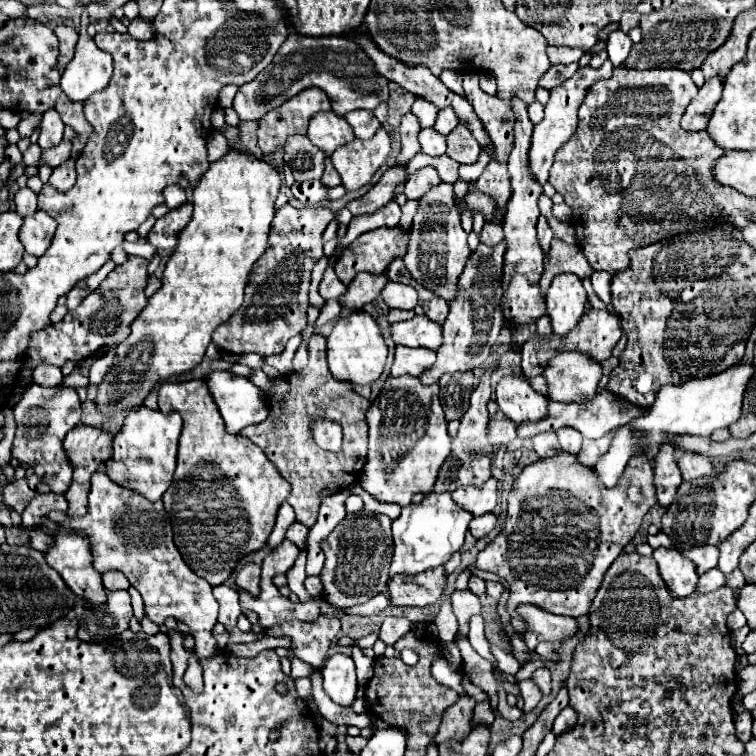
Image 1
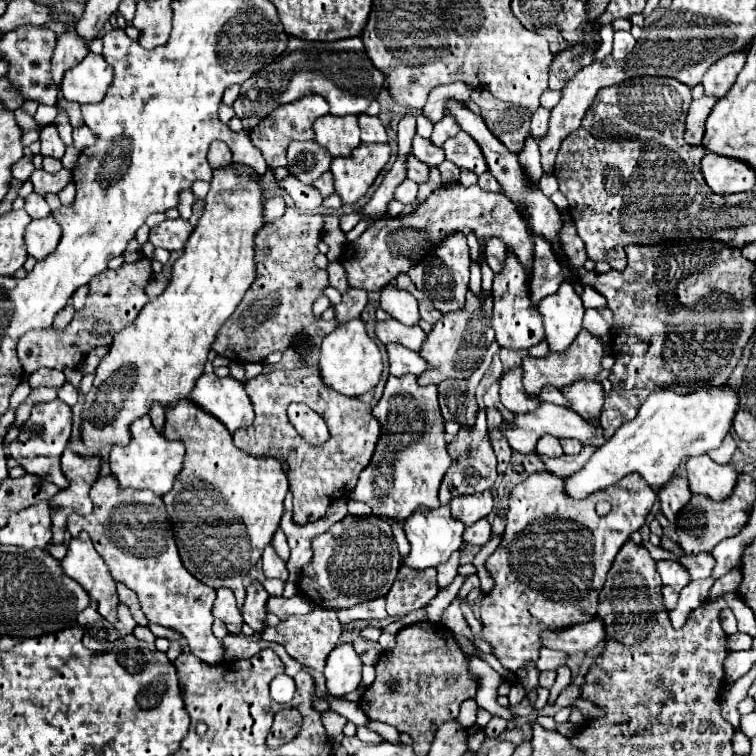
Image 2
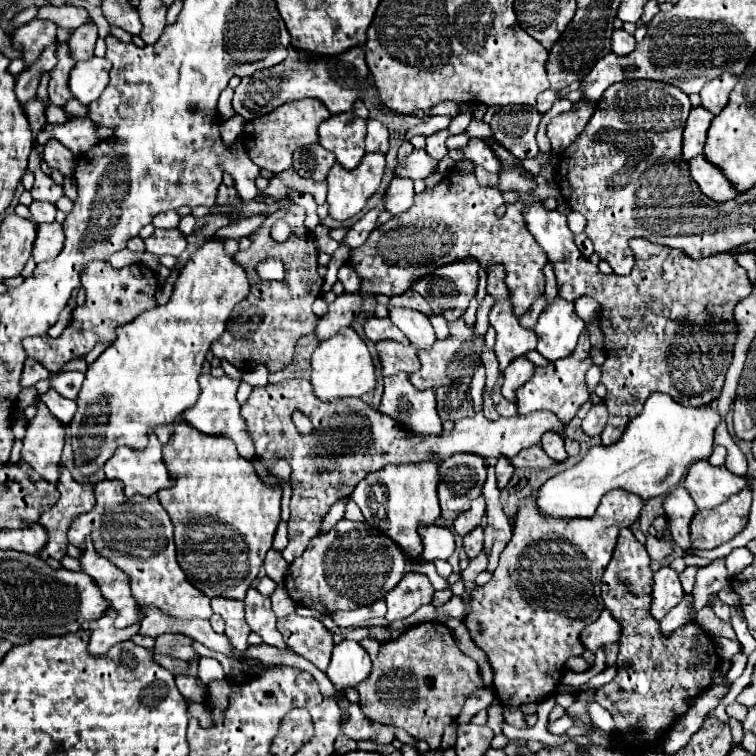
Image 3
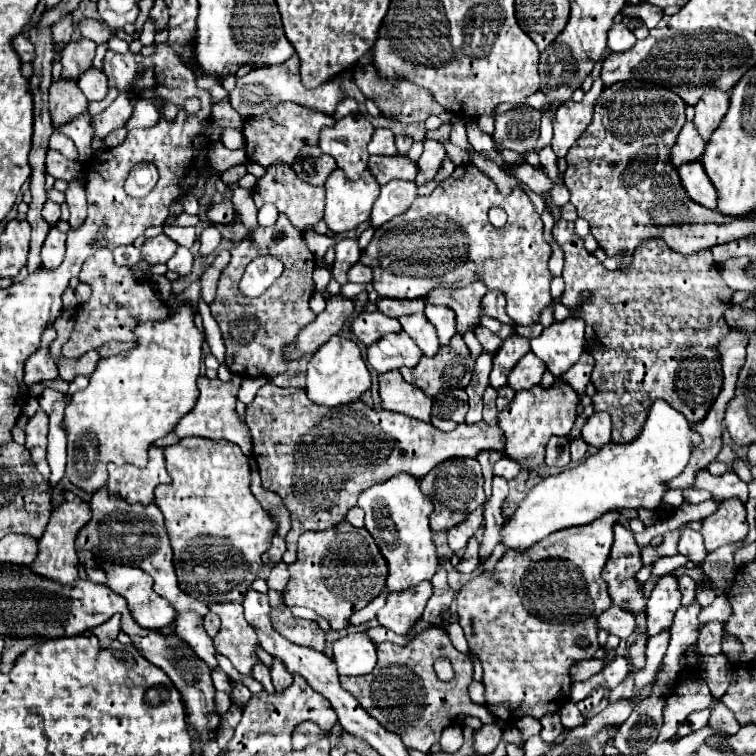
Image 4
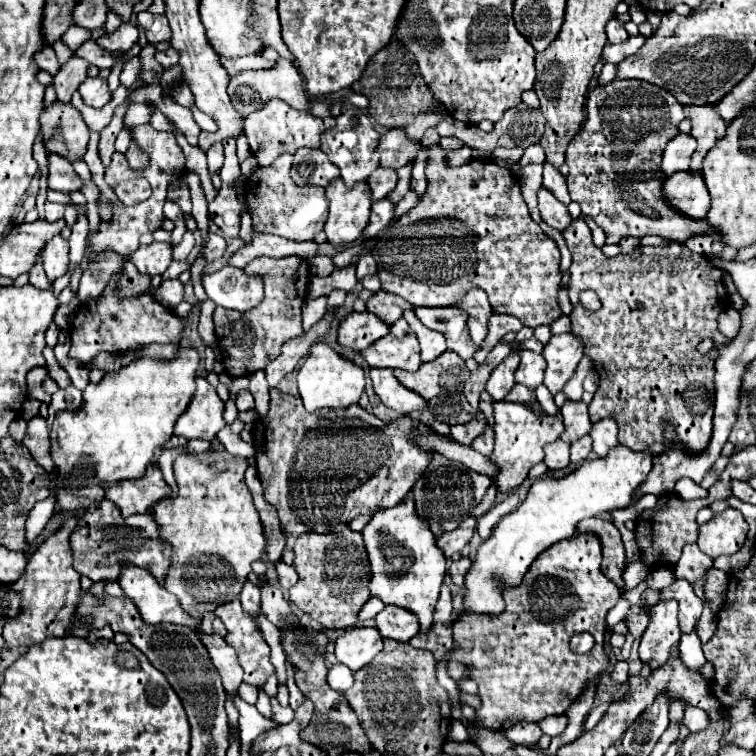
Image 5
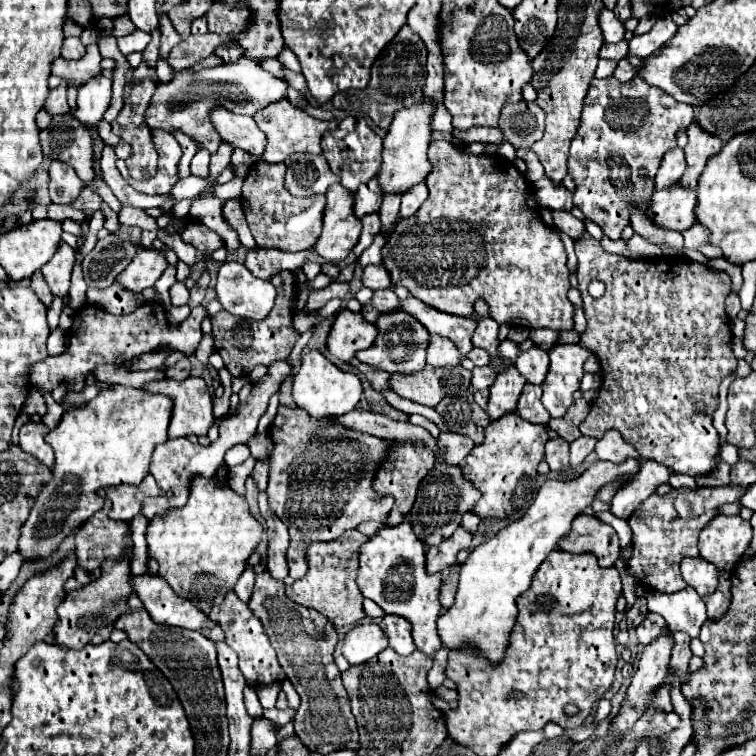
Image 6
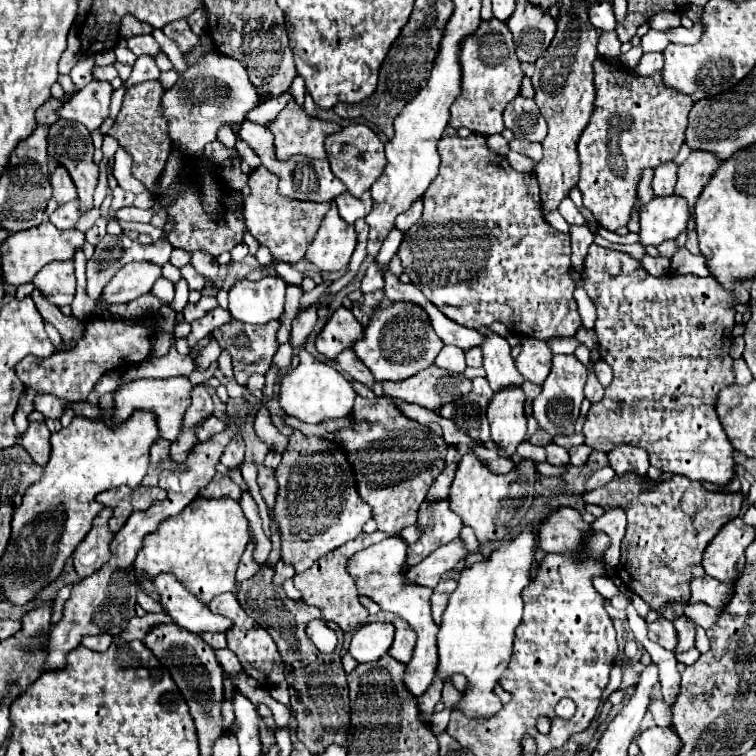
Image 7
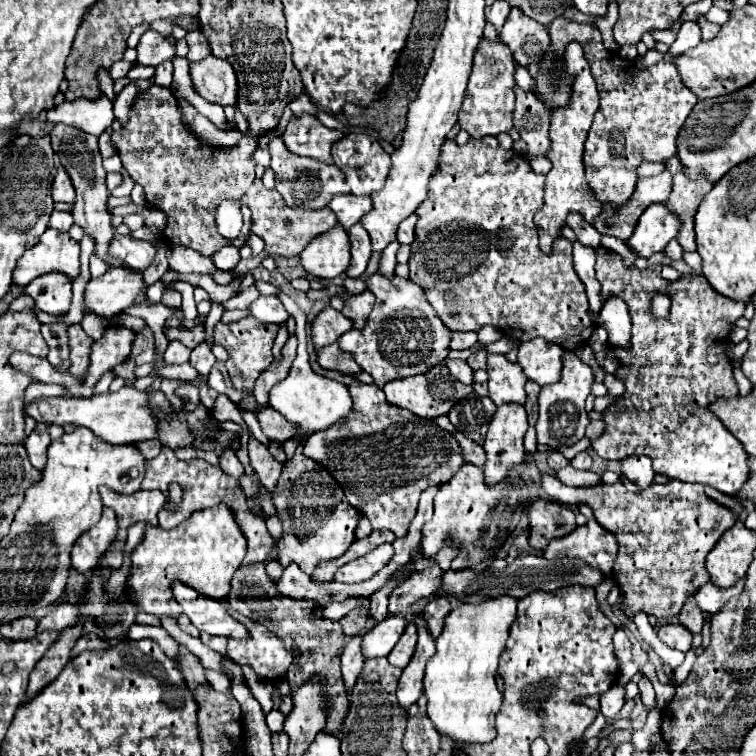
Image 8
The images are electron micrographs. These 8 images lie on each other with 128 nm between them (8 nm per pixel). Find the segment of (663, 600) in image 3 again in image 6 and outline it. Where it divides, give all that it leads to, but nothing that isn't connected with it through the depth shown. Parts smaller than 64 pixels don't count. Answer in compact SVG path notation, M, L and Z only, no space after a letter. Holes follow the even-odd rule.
M666 632L642 648L642 654L638 658L638 670L632 676L630 688L622 702L622 710L610 724L610 732L614 736L628 734L634 722L646 712L648 698L666 678L672 642L674 642L672 634Z

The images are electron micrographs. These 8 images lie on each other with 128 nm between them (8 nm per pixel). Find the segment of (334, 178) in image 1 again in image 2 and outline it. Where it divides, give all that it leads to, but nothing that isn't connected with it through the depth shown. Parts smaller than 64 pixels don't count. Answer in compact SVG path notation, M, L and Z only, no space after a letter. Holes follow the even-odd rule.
M326 172L326 174L322 174L316 182L314 182L314 186L320 190L320 194L322 196L330 196L332 192L334 192L334 182L332 182L332 172Z

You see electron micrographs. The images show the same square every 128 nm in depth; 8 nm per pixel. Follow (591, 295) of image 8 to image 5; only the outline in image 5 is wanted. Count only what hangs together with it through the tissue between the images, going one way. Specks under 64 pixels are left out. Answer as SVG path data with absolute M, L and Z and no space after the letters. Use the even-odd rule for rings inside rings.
M540 188L538 190L538 208L540 208L540 216L542 216L542 220L548 224L548 226L552 226L552 228L556 228L556 230L564 230L568 224L570 224L570 220L572 220L572 216L568 214L568 208L566 208L566 204L562 204L548 188Z

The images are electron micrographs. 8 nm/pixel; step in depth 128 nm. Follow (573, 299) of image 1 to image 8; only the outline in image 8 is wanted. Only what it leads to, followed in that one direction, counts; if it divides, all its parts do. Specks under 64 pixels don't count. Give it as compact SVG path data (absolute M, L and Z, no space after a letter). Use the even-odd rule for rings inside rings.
M564 352L564 368L562 378L556 384L544 386L538 396L538 422L536 422L536 438L540 444L548 444L552 448L576 444L588 426L588 414L584 410L584 400L590 394L590 384L594 382L594 374L588 364L576 358L572 352Z

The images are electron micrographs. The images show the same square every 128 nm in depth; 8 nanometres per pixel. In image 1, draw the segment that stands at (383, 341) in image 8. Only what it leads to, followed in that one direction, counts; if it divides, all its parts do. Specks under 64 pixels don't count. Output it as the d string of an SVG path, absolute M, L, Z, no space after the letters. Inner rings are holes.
M396 346L396 358L392 364L392 376L420 376L436 360L436 352L424 348Z

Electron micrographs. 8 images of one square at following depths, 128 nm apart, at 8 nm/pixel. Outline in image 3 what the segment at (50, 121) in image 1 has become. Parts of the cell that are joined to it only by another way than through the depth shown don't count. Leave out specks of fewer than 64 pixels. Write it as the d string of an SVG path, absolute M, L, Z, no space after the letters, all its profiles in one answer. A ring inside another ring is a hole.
M56 138L48 140L42 152L42 160L50 166L60 170L64 176L72 176L74 174L74 166L76 166L76 156L62 144L56 142Z

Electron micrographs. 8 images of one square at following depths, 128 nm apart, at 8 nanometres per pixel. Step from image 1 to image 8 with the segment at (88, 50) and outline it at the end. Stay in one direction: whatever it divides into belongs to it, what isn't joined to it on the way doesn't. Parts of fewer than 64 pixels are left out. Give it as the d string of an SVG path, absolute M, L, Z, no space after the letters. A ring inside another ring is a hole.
M100 94L96 100L76 98L74 102L62 102L60 106L48 110L48 122L68 124L80 128L82 132L100 136L114 122L112 102L106 98L106 94Z

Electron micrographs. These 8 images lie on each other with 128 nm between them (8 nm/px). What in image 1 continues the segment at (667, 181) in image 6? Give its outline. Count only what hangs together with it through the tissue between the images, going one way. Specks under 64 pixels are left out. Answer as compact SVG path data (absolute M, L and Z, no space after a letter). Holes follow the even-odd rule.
M720 76L708 78L682 116L684 130L706 130L708 118L712 116L712 110L720 102L720 98L722 98L722 78Z

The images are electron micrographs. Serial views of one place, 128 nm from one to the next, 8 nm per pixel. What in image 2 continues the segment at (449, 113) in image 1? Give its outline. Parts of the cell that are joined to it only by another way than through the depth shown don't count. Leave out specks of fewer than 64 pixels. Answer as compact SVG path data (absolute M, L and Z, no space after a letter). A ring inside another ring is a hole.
M444 116L442 120L438 120L438 122L434 124L434 132L432 132L430 140L432 140L434 144L442 146L448 138L456 136L458 132L460 132L460 128L458 128L456 120L454 120L454 118L450 118L450 116Z

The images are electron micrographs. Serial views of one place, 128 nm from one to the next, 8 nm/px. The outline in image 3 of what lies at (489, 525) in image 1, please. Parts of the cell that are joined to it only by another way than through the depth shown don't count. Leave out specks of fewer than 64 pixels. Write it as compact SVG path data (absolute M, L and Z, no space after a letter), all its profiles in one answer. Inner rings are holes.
M478 526L476 530L472 530L472 534L464 536L464 552L468 554L468 558L474 558L480 554L484 544L484 528Z

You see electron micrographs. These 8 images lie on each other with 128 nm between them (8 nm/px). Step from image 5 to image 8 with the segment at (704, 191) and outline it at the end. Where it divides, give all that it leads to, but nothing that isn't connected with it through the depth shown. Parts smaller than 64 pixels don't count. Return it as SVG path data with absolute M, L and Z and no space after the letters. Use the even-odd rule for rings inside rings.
M652 204L638 220L628 246L644 258L666 248L666 244L680 232L680 220L664 204Z

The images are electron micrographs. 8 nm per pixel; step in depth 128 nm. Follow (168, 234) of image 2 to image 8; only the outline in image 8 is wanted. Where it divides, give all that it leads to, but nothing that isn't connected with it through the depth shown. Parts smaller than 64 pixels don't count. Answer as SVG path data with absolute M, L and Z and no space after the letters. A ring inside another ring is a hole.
M126 266L108 268L106 274L88 282L84 310L94 310L102 318L116 316L132 306L146 288L142 272Z

